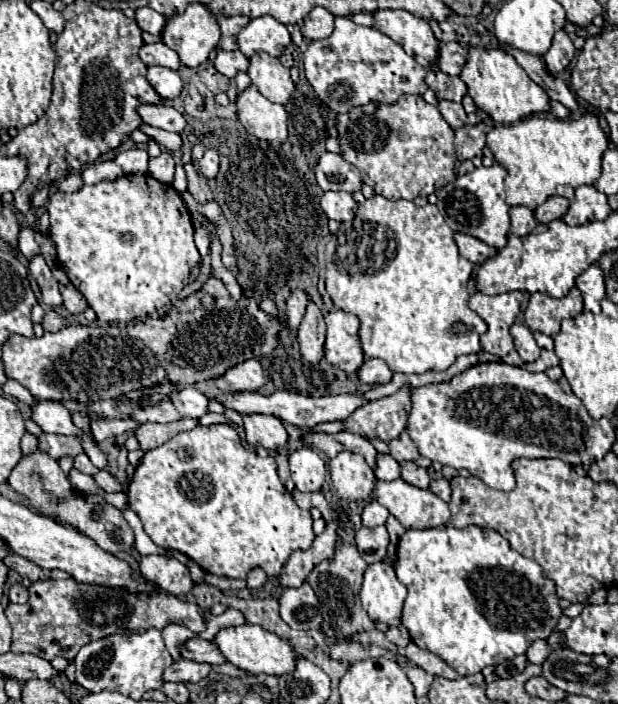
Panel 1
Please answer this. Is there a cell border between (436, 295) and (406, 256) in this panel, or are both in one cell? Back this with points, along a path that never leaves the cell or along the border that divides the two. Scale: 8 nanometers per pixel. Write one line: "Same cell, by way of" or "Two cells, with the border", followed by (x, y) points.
Same cell, by way of (435, 289)

